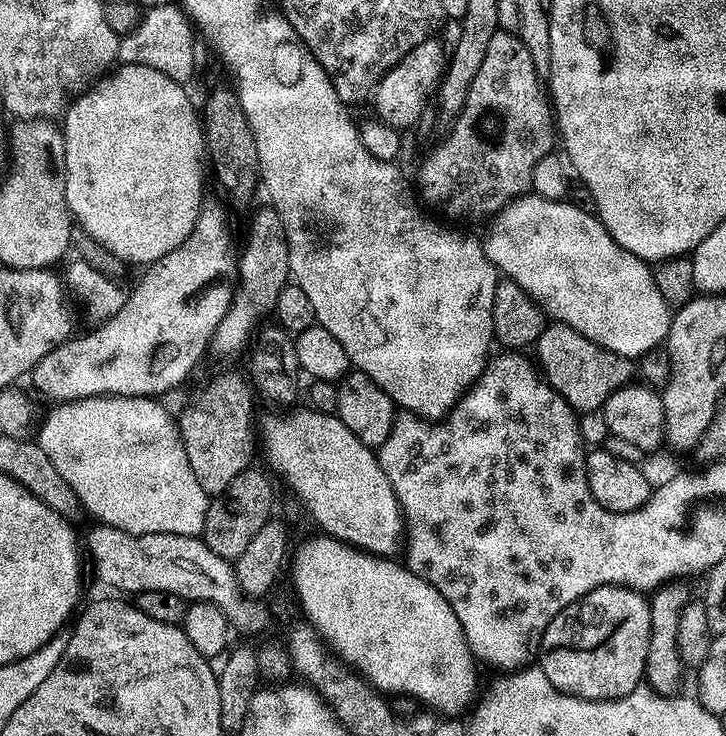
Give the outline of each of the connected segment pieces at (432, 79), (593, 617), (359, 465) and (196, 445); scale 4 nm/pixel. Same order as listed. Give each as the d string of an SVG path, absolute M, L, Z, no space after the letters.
M433 38L414 46L410 54L406 54L376 83L370 96L370 104L376 107L375 119L381 124L397 130L408 130L419 118L433 99L434 93L444 78L446 67L446 48L439 44L439 39Z
M603 584L566 606L546 626L538 667L566 694L583 700L617 700L641 687L649 642L648 600L635 588Z
M307 410L307 411L308 412L294 412L288 418L284 419L283 422L272 422L265 426L265 428L264 428L264 444L263 444L263 440L262 440L262 448L265 448L265 450L268 451L269 462L272 463L272 466L274 469L283 470L283 472L286 473L286 478L288 481L290 481L291 486L294 488L294 492L295 492L297 498L300 499L302 503L304 503L305 510L308 511L309 514L312 515L314 519L316 519L316 524L318 527L320 527L318 529L321 533L333 536L335 538L335 540L340 540L341 543L348 544L349 547L351 547L351 548L357 548L364 553L371 554L371 555L379 557L379 558L395 557L397 555L395 552L398 551L399 548L401 551L402 537L405 535L405 532L406 532L406 529L404 527L404 513L401 512L400 503L398 502L398 498L396 497L396 495L394 494L394 490L390 486L390 478L386 478L386 474L382 470L382 466L380 465L377 453L375 451L373 451L373 449L370 449L367 446L365 446L365 444L363 444L363 442L359 438L357 438L357 436L355 436L348 429L348 427L346 427L344 425L344 423L342 421L340 421L339 416L337 416L333 413L330 413L330 412L318 412L315 410Z
M220 372L196 392L196 397L178 412L180 437L190 458L190 470L198 478L198 486L209 497L219 496L238 474L253 463L252 451L258 444L252 441L252 396L249 381L236 372Z

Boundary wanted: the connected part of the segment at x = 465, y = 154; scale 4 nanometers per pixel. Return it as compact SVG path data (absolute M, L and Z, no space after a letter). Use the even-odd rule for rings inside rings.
M501 30L490 38L486 58L482 58L482 66L474 74L474 82L470 82L466 102L445 136L448 137L433 150L432 156L425 158L420 168L418 192L425 205L428 203L452 220L487 221L531 189L534 166L553 151L554 113L542 87L542 77L534 70L530 50L526 50L519 36Z

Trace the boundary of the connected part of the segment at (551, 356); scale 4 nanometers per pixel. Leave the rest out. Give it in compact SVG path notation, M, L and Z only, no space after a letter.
M549 323L534 345L535 363L548 385L577 413L600 412L606 398L624 387L634 376L634 364L627 356L619 356L578 334L565 324Z

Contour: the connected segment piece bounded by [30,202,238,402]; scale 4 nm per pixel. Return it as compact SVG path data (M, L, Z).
M211 202L205 203L194 222L194 230L190 230L187 238L174 250L170 250L170 254L166 254L161 260L155 260L154 263L147 265L145 272L148 273L133 288L130 288L125 298L125 305L116 314L103 322L97 323L97 328L93 332L86 333L85 336L73 335L64 343L51 349L37 362L30 373L30 380L46 399L52 400L51 402L67 402L70 400L84 400L87 396L150 396L160 398L163 397L163 392L168 392L171 388L176 387L191 372L192 366L199 360L200 354L204 350L206 352L211 345L214 330L218 326L218 322L222 322L222 314L226 314L226 310L232 301L234 281L238 276L238 252L237 249L232 249L232 232L228 229L228 220L224 217L223 210L218 205L211 204Z

